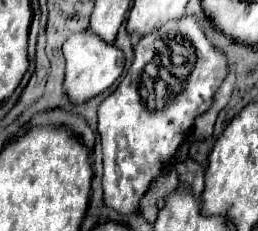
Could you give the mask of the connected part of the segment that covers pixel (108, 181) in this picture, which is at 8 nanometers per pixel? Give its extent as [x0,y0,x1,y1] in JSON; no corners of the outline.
[99,16,227,214]

